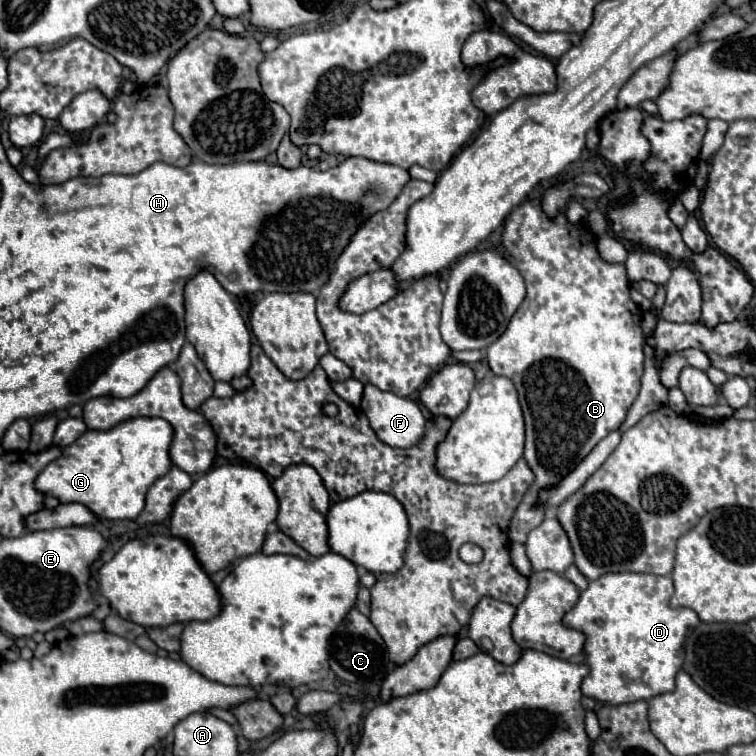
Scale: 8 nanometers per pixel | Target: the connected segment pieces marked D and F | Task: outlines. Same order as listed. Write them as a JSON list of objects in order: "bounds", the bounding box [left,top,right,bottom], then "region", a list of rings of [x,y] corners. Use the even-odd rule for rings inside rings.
[{"bounds":[563,573,699,705],"region":[[[607,573],[595,581],[589,581],[589,587],[581,591],[577,605],[563,619],[567,627],[579,629],[587,635],[585,663],[591,671],[581,685],[583,695],[609,705],[619,705],[651,699],[655,695],[675,689],[675,675],[683,665],[683,641],[687,631],[699,625],[699,617],[693,609],[687,607],[671,609],[671,595],[671,577],[661,577],[653,573]]]},{"bounds":[361,385,425,447],"region":[[[365,385],[361,409],[367,415],[377,437],[391,447],[413,447],[423,439],[425,417],[419,409],[419,405],[407,397],[399,397],[395,393],[383,393],[381,389],[375,389],[375,385]]]}]

